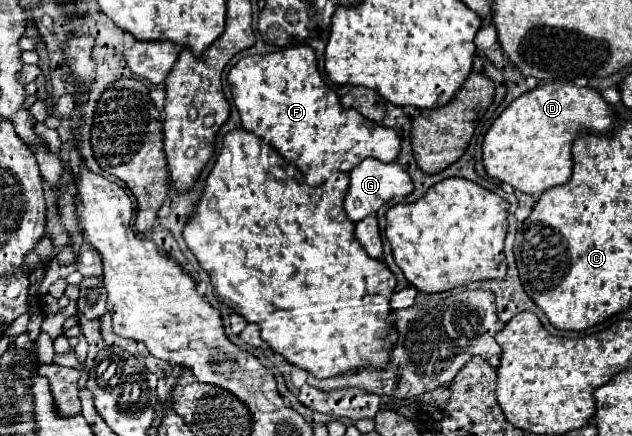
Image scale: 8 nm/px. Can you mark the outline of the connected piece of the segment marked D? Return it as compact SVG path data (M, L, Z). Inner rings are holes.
M546 82L536 86L534 90L518 96L488 128L484 142L482 142L482 162L488 176L510 184L514 190L532 194L534 198L540 196L544 190L568 182L572 174L572 140L580 132L608 132L612 130L612 110L610 104L600 96L594 88L580 88L572 82Z

